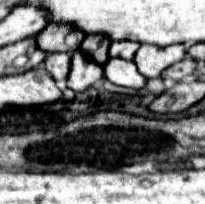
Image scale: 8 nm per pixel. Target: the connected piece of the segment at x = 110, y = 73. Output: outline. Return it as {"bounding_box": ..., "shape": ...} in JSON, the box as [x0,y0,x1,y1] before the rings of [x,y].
{"bounding_box":[104,58,146,90],"shape":[[[110,58],[104,66],[104,76],[112,84],[134,88],[134,90],[140,90],[146,86],[146,78],[142,78],[142,74],[138,74],[138,68],[134,66],[134,62],[128,62],[122,58]]]}

